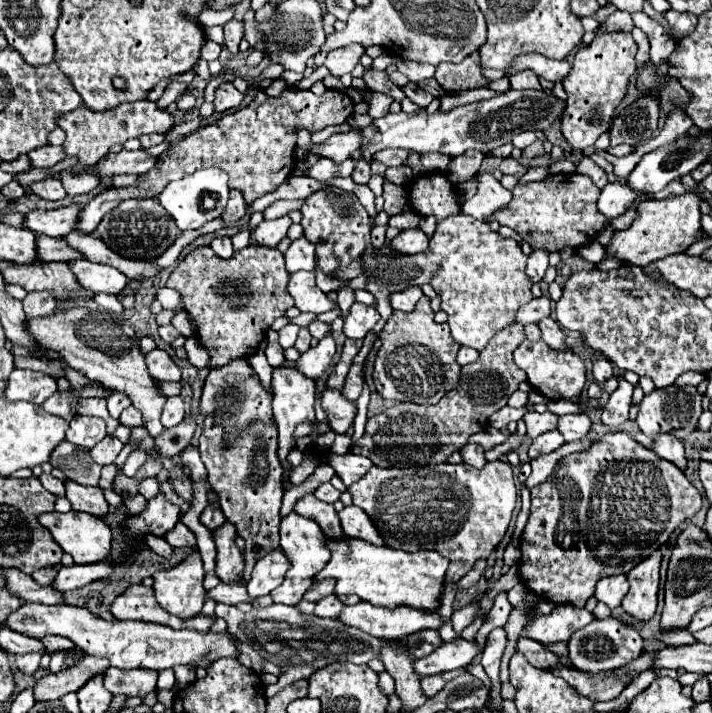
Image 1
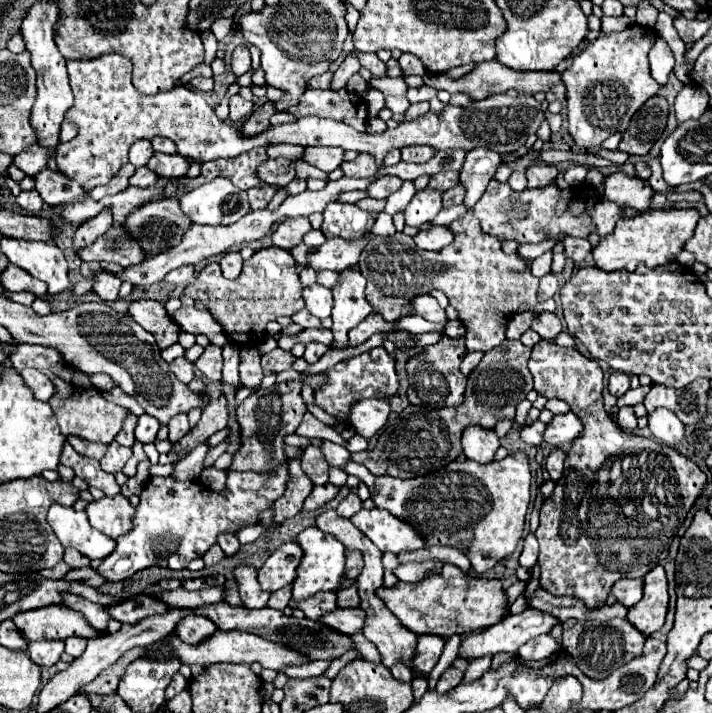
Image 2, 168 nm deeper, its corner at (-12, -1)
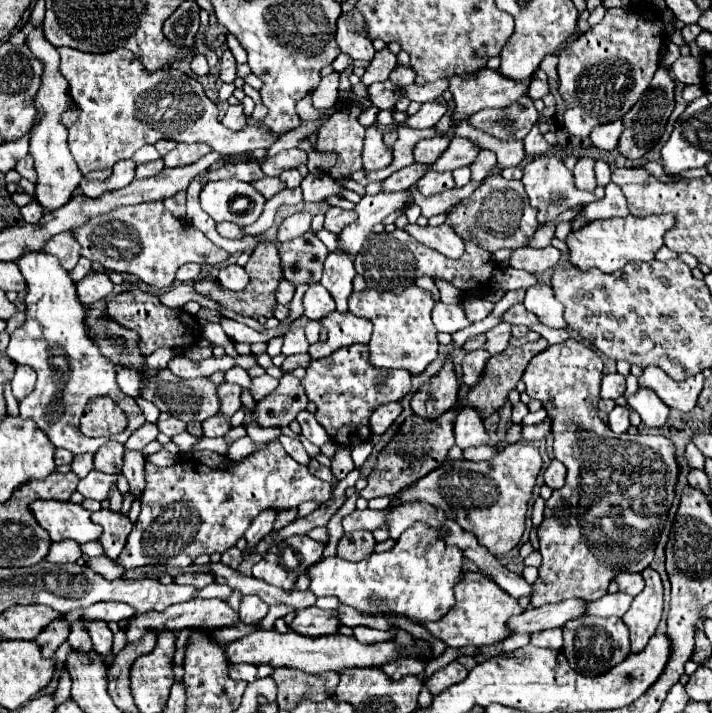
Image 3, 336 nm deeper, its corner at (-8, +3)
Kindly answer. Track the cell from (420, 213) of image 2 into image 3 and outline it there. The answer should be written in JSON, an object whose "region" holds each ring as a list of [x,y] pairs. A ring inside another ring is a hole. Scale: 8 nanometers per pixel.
{"region":[[[451,171],[446,172],[426,172],[420,180],[418,180],[418,190],[422,196],[434,196],[438,192],[444,192],[450,188],[454,188],[454,179]]]}

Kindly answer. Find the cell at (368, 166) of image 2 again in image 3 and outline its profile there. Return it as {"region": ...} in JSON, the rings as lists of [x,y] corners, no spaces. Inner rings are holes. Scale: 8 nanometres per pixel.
{"region":[[[368,126],[364,150],[362,150],[362,168],[364,170],[380,170],[392,162],[392,152],[382,144],[382,134],[376,126]]]}

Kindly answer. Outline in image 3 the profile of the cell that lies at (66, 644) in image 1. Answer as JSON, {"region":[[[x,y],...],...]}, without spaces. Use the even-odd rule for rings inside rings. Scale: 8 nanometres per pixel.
{"region":[[[76,622],[70,628],[70,636],[68,636],[68,644],[72,646],[72,650],[76,652],[90,652],[92,650],[92,640],[88,636],[88,632]]]}

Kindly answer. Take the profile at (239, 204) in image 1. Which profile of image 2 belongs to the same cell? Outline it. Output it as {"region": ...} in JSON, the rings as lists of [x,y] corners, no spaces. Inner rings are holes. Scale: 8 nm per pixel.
{"region":[[[268,184],[250,188],[250,190],[248,190],[248,198],[250,198],[250,206],[252,206],[252,210],[262,210],[262,208],[266,208],[266,206],[270,204],[274,192],[276,192],[274,186],[268,186]]]}

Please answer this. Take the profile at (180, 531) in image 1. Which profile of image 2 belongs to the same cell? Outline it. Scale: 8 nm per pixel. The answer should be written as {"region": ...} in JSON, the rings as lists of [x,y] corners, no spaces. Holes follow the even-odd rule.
{"region":[[[214,544],[214,546],[206,552],[206,556],[204,556],[202,560],[204,560],[204,564],[206,564],[206,566],[214,566],[214,564],[216,564],[216,562],[220,562],[222,558],[224,558],[222,548],[220,548],[218,544]]]}

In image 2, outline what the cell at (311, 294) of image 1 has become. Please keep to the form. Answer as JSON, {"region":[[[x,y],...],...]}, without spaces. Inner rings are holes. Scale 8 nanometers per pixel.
{"region":[[[312,284],[308,288],[304,288],[304,302],[310,314],[314,314],[316,318],[328,318],[332,312],[332,292],[330,288]]]}

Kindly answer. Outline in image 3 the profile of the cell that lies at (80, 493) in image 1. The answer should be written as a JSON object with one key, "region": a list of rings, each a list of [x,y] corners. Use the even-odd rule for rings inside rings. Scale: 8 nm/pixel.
{"region":[[[102,508],[98,512],[92,512],[92,522],[100,524],[104,528],[102,536],[100,536],[100,544],[104,546],[104,552],[108,558],[116,558],[124,544],[126,544],[126,538],[132,530],[132,522],[126,514],[122,512],[114,512],[110,508]]]}

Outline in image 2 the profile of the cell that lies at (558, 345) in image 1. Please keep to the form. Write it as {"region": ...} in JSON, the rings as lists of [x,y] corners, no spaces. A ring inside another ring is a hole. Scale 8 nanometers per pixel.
{"region":[[[538,312],[536,320],[532,322],[530,328],[536,330],[542,340],[552,340],[562,330],[562,324],[560,324],[560,318],[556,314],[552,314],[552,312]]]}

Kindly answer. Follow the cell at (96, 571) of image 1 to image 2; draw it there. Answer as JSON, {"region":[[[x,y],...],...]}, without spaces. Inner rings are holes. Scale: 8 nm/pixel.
{"region":[[[280,464],[276,472],[228,472],[228,482],[224,492],[216,492],[202,484],[202,480],[174,480],[172,476],[162,478],[162,476],[152,476],[144,492],[140,494],[140,504],[136,506],[136,516],[132,520],[134,528],[132,532],[124,534],[116,542],[116,550],[102,560],[98,572],[108,580],[108,582],[118,582],[118,580],[128,580],[132,574],[138,570],[150,568],[150,566],[162,566],[170,570],[184,570],[188,568],[188,562],[194,558],[202,558],[210,546],[218,542],[220,534],[236,534],[240,528],[258,524],[260,512],[268,510],[286,490],[286,484],[290,480],[288,464]]]}

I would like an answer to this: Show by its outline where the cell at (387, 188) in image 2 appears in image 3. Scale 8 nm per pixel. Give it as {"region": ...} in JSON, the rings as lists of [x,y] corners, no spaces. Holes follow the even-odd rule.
{"region":[[[410,164],[402,170],[396,170],[386,180],[382,180],[382,192],[396,192],[396,190],[408,190],[412,184],[418,182],[418,178],[424,176],[426,164]]]}

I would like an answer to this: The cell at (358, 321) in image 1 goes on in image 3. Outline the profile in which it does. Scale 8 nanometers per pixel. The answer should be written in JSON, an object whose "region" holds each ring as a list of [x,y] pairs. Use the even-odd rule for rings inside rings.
{"region":[[[332,312],[320,320],[320,326],[326,328],[328,338],[310,346],[308,354],[312,356],[312,360],[326,358],[338,348],[346,348],[352,344],[368,344],[372,336],[372,322],[366,318],[358,318],[350,312]]]}

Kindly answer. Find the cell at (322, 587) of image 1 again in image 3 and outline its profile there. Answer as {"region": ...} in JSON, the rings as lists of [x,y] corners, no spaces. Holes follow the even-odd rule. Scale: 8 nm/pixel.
{"region":[[[350,532],[340,538],[336,556],[356,562],[356,560],[370,556],[374,552],[374,546],[376,546],[376,540],[374,540],[372,532]]]}

